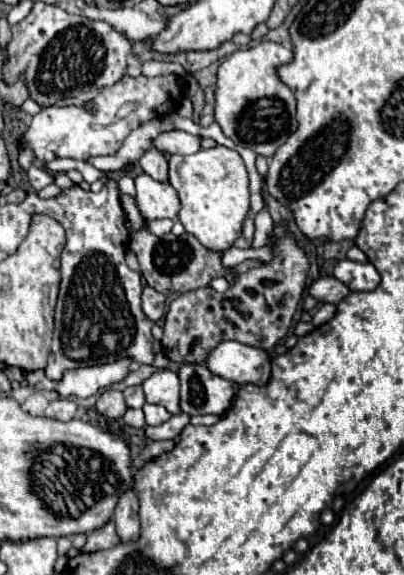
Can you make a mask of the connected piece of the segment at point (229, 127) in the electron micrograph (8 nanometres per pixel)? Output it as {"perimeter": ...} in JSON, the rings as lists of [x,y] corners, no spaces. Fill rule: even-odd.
{"perimeter":[[[264,40],[254,48],[238,50],[218,68],[216,88],[216,122],[222,132],[238,146],[252,148],[256,154],[272,158],[274,152],[296,132],[296,100],[292,90],[278,78],[278,66],[288,64],[294,52],[282,44]],[[262,100],[262,102],[256,102]]]}

